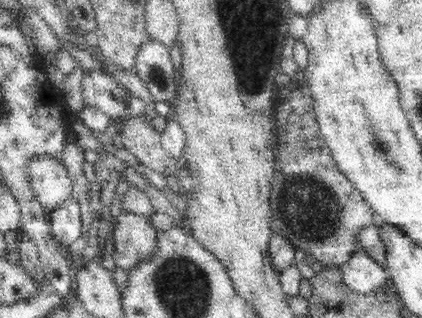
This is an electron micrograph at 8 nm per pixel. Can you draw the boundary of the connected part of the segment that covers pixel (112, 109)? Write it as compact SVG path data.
M100 68L83 71L82 87L85 104L105 113L110 119L144 116L144 101L135 97Z

